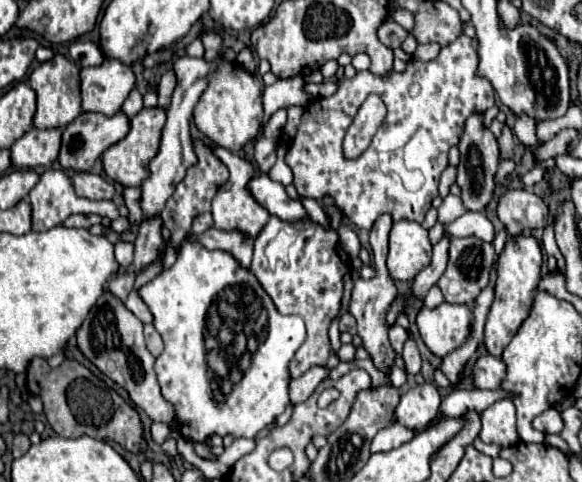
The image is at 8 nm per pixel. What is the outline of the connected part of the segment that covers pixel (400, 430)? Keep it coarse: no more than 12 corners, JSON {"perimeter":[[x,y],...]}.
{"perimeter":[[401,423],[381,429],[371,451],[401,447],[425,429],[409,429]]}

